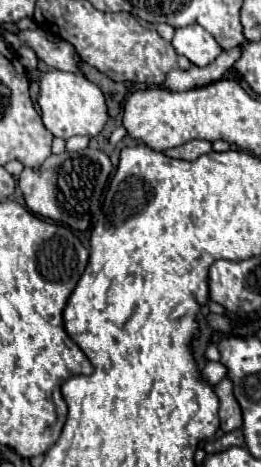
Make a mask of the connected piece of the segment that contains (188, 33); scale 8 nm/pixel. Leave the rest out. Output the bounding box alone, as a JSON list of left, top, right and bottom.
[171,24,223,68]

